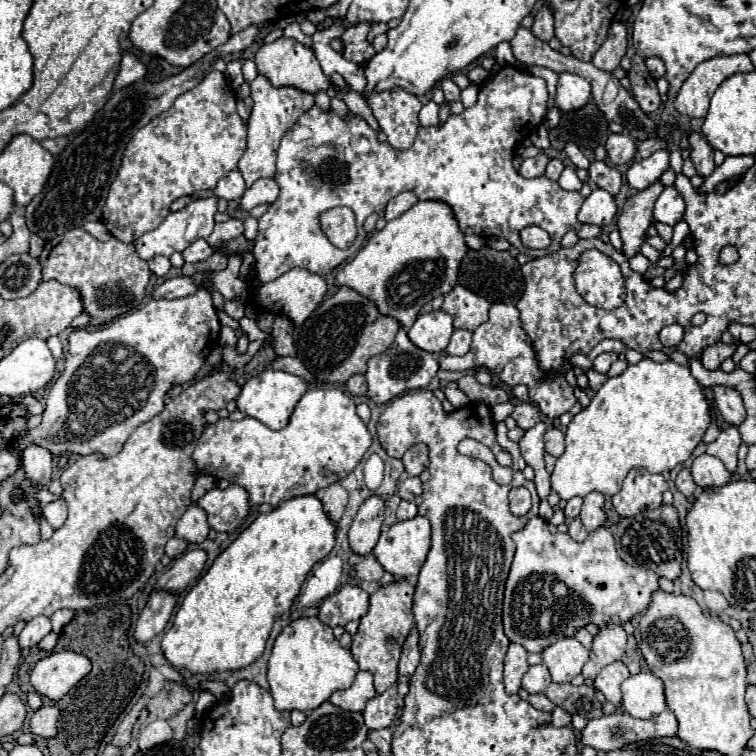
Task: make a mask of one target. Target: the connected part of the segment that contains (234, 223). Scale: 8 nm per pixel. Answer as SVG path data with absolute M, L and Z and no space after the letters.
M233 218L233 220L229 220L229 222L215 224L215 230L213 230L211 236L207 238L207 242L209 242L211 246L219 246L219 244L223 244L223 242L227 242L227 240L239 236L239 234L243 234L243 222L237 220L237 218Z

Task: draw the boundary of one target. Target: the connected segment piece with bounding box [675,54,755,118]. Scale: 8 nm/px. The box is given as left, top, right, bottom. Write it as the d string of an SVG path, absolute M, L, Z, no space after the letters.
M735 54L735 56L717 56L711 60L701 62L691 76L681 86L681 92L675 98L677 112L693 118L703 118L709 110L709 100L717 86L737 74L737 72L753 72L755 66L749 54Z

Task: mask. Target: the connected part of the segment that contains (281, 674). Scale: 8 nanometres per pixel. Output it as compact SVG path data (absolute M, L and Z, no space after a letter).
M311 616L297 618L279 632L269 658L267 682L277 710L311 712L321 706L333 692L349 688L357 672L359 668L351 656L351 650L339 644L331 626L323 624L317 616Z

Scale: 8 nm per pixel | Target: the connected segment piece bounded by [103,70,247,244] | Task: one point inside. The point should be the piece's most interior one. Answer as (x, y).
(186, 149)

